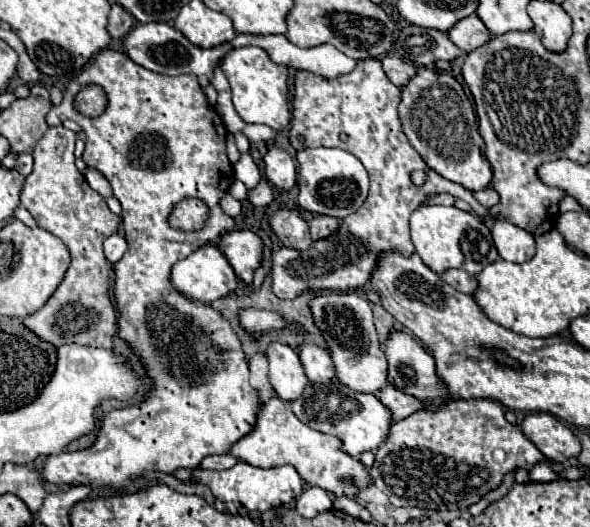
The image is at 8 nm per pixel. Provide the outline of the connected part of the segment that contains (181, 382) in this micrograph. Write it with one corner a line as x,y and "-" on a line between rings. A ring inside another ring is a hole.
113,48
101,50
93,58
93,64
89,64
89,68
85,68
69,82
63,94
63,102
59,106
53,106
51,112
47,114
47,124
58,126
58,123
63,123
66,118
77,122
85,132
85,152
83,152
85,164
101,172
109,180
115,198
123,206
121,218
129,248
125,256
113,266
115,270
113,294
119,308
117,336
125,340
131,346
131,350
139,356
151,380
151,388
141,402
127,408
111,410
105,416
99,436
91,448
77,450
73,454
65,450
57,456
49,456
41,476
53,484
75,482
75,484
119,488
129,484
131,478
137,478
141,472
147,470
161,470
167,474
173,474
173,470
177,468
193,470
199,466
201,458
211,454
227,454
235,442
251,434
259,410
263,406
259,400
259,392
249,384
249,366
241,350
241,342
235,330
231,328
229,320
219,310
195,302
185,294
177,292
175,286
171,284
171,268
177,260
187,258
199,246
207,244
213,238
219,238
223,232
229,232
235,226
235,218
227,216
219,206
219,200
229,192
229,186
235,180
233,164
229,162
225,152
227,130
219,114
207,102
193,74
163,76
145,70
143,66
135,64
127,54
117,52
-
87,84
99,84
107,92
109,100
107,110
97,120
79,116
79,112
73,110
73,104
69,102
69,90
81,90
-
187,196
209,198
211,216
209,222
203,226
203,230
181,232
173,230
167,224
167,216
171,214
175,202

